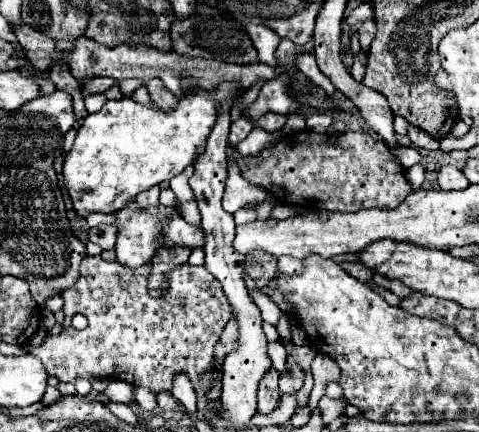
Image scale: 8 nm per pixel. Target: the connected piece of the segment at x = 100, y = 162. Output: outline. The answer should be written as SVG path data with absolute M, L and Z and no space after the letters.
M183 79L187 85L187 93L181 97L179 105L165 113L161 109L149 109L139 105L133 99L121 99L121 101L107 101L101 111L89 115L85 123L79 127L75 143L71 151L65 157L63 163L63 181L65 189L69 191L69 197L73 201L73 207L79 217L87 217L91 213L117 213L127 203L135 201L135 197L141 191L147 191L155 185L161 185L163 181L173 179L179 175L187 165L193 165L195 153L203 153L205 139L209 135L209 129L213 129L217 119L217 105L221 101L233 101L237 97L233 85L221 85L215 93L209 91L195 91L191 87L191 79Z

